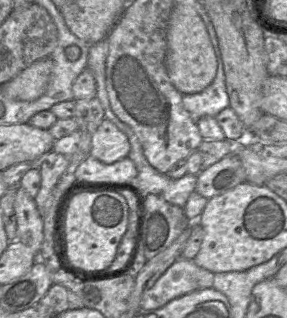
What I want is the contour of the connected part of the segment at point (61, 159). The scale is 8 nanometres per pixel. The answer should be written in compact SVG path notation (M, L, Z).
M51 150L43 155L38 161L41 184L34 201L39 211L40 209L43 209L44 204L51 195L58 179L69 165L69 157L71 156L58 154Z

